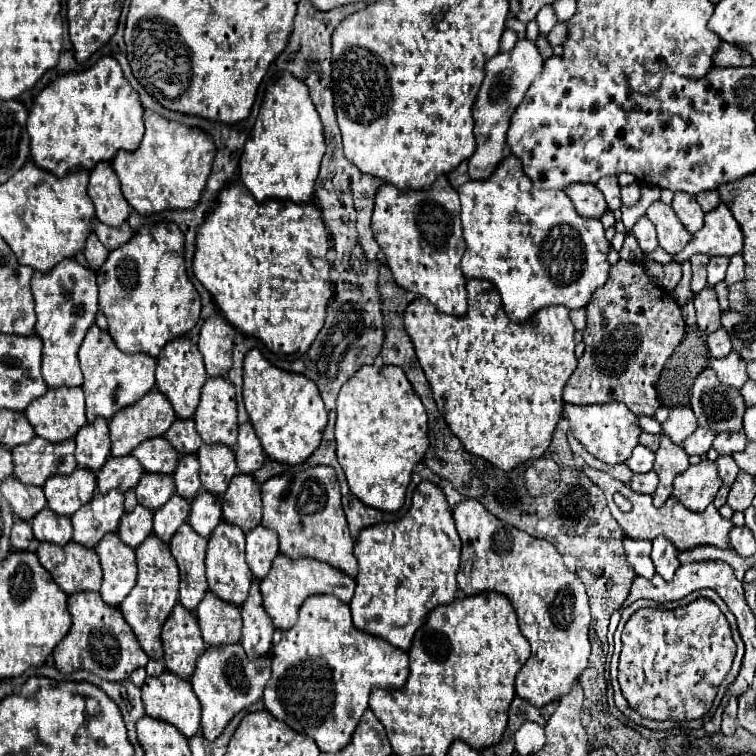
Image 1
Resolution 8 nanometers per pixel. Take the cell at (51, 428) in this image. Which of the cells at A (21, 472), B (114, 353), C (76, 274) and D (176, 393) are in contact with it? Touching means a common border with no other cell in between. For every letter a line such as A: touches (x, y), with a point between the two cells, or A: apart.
A: touches (53, 441)
B: touches (85, 403)
C: touches (65, 385)
D: apart

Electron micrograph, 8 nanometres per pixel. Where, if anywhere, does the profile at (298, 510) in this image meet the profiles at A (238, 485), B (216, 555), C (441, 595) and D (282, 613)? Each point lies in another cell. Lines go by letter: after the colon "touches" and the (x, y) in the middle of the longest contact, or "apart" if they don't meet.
A: touches (261, 503)
B: apart
C: touches (356, 559)
D: touches (320, 561)

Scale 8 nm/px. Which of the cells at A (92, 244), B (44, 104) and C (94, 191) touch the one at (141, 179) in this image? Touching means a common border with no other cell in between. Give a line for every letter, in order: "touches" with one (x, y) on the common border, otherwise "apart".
A: apart
B: touches (138, 144)
C: touches (119, 185)

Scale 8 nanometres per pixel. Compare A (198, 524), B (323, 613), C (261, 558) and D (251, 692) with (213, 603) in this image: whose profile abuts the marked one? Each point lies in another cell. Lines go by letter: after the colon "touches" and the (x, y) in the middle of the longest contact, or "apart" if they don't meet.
A: apart
B: apart
C: apart
D: touches (222, 644)

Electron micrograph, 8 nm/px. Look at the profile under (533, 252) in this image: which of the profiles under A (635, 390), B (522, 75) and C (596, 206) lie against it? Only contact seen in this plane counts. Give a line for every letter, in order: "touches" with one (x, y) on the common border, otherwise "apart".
A: touches (599, 288)
B: touches (492, 172)
C: touches (576, 209)

